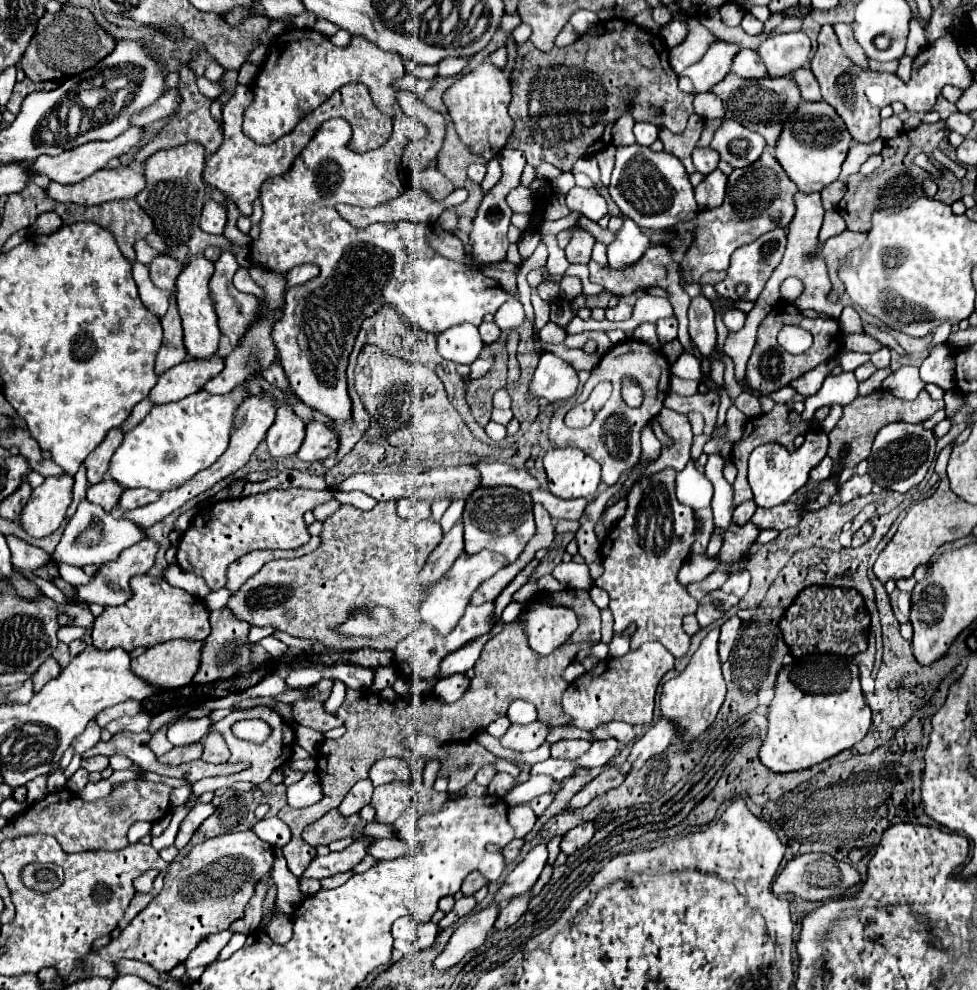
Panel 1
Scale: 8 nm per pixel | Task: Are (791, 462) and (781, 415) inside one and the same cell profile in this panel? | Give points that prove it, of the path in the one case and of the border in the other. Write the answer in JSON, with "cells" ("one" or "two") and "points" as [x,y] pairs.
{"cells":"two","points":[[753,500],[753,493],[747,480],[749,456],[752,454],[752,451],[757,446],[773,442],[783,445],[789,451],[793,451],[795,448]]}

